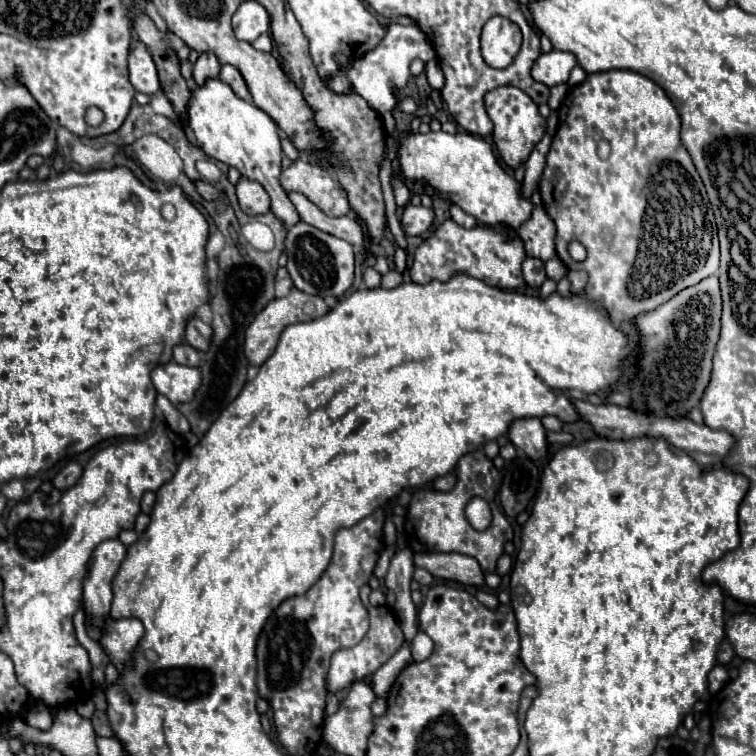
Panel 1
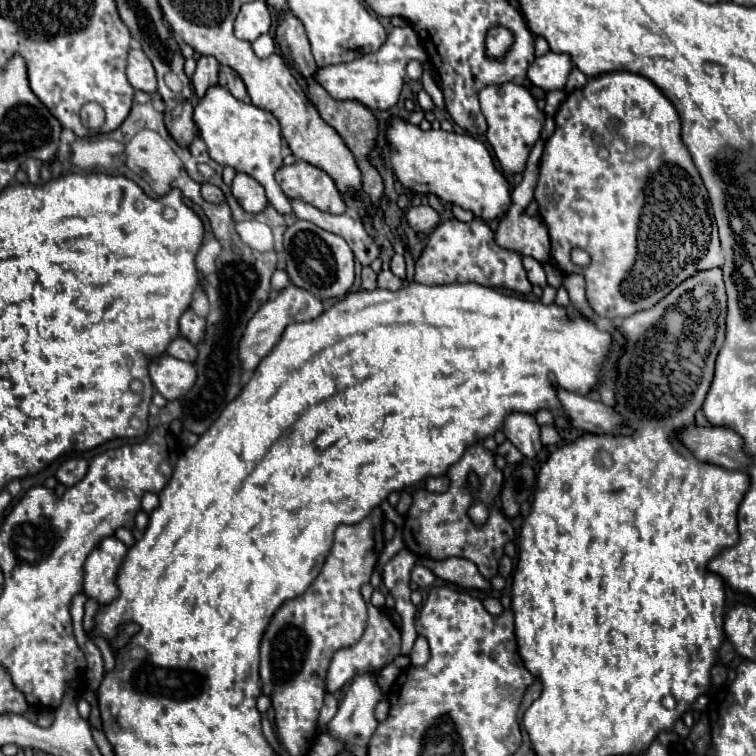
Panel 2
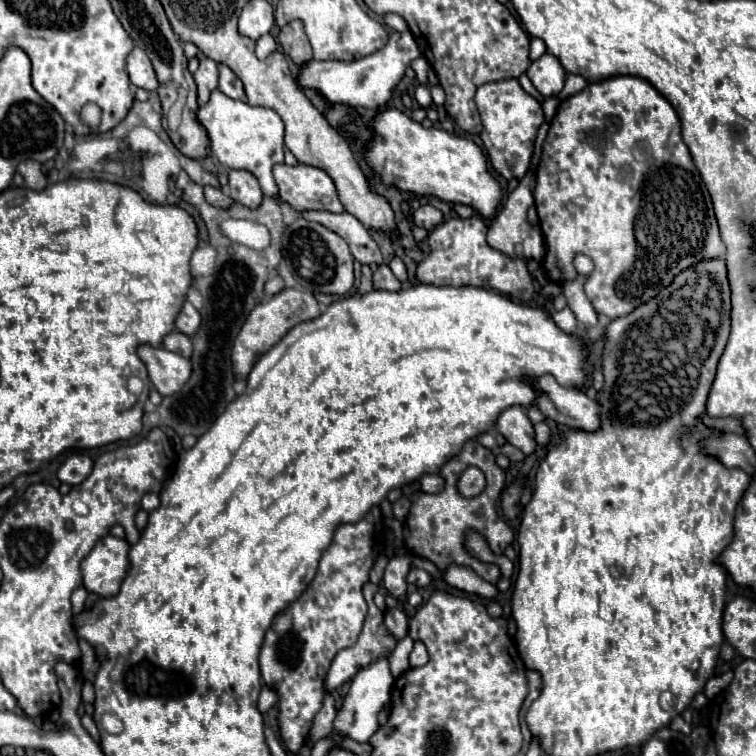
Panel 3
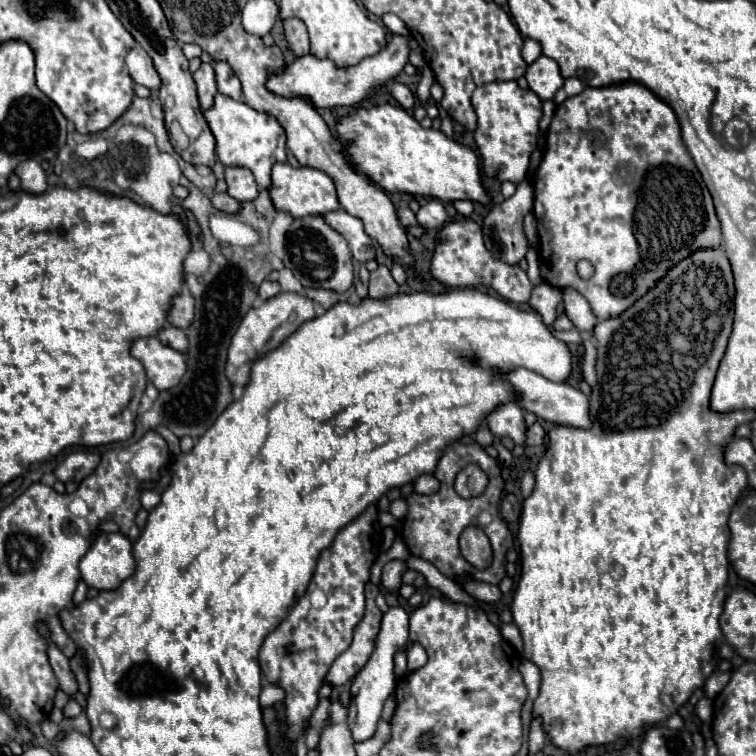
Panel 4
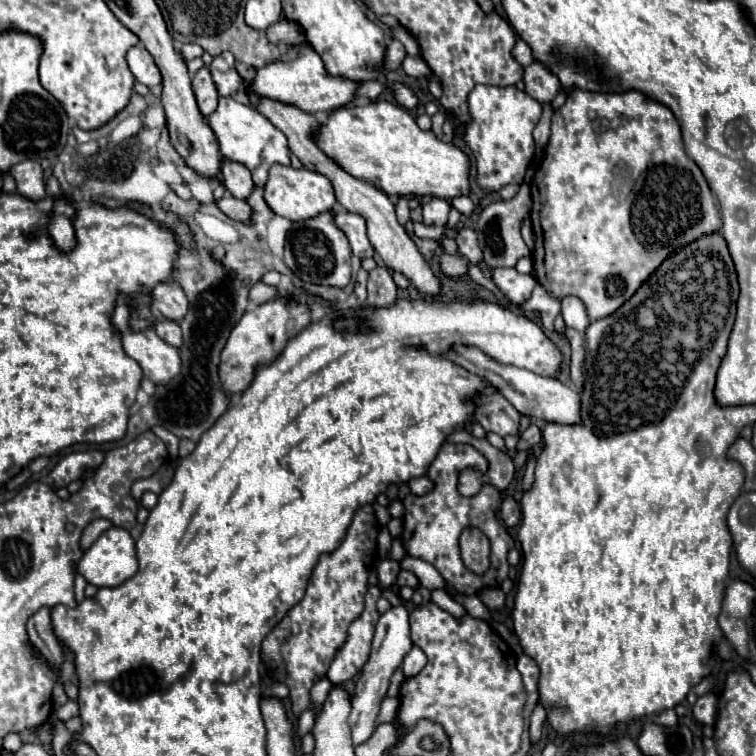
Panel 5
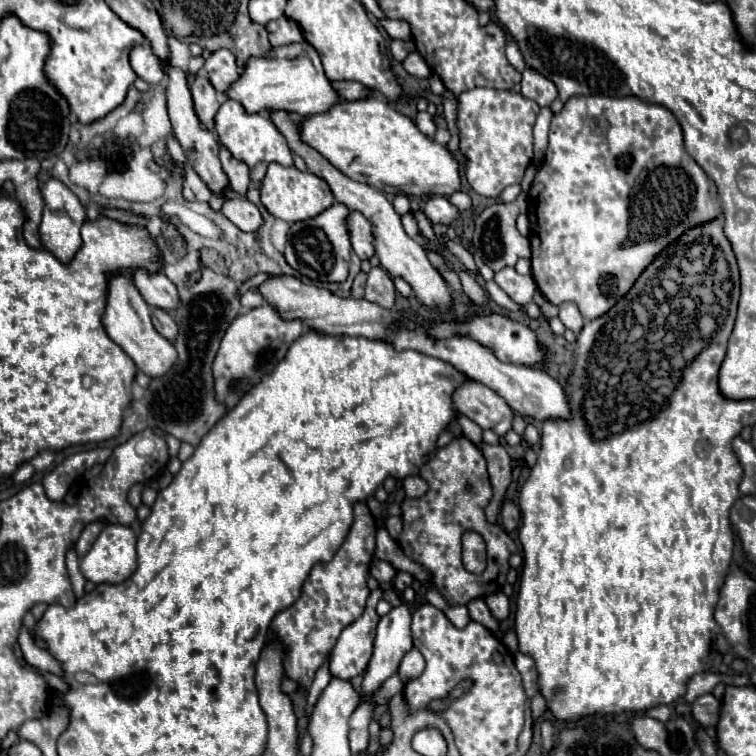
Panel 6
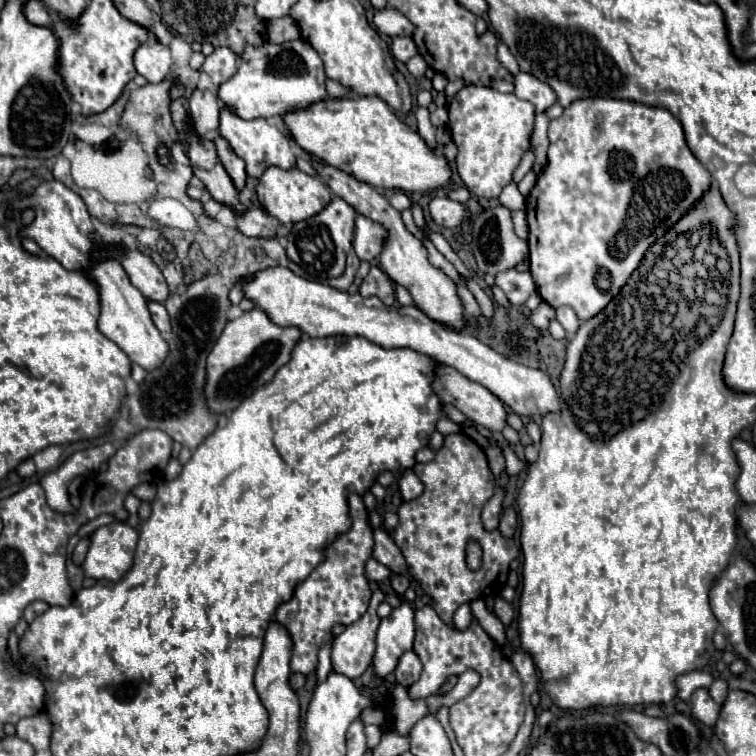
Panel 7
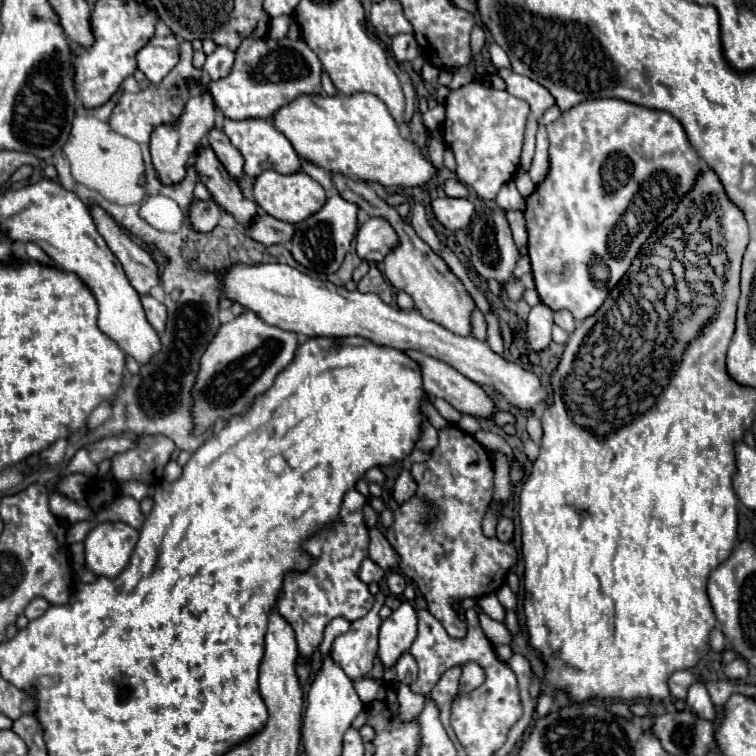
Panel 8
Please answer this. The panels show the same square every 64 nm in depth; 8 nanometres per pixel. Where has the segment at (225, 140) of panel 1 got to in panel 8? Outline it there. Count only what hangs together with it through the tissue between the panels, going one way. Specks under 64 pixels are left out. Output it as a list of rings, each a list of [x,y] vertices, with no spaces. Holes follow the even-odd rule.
[[[254,118],[254,120],[224,120],[224,128],[222,132],[230,138],[230,142],[242,152],[244,156],[244,174],[256,178],[260,174],[260,170],[276,170],[280,174],[296,174],[302,170],[302,160],[298,158],[298,154],[294,152],[292,144],[286,140],[286,136],[282,136],[272,122],[264,120],[264,118]]]

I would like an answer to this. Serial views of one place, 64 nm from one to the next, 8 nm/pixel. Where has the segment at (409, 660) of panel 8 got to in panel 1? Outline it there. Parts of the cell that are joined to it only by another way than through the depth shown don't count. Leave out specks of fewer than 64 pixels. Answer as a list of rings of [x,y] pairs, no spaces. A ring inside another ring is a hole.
[[[418,632],[416,638],[412,640],[412,660],[414,662],[426,660],[432,654],[432,648],[434,648],[432,640],[424,632]]]

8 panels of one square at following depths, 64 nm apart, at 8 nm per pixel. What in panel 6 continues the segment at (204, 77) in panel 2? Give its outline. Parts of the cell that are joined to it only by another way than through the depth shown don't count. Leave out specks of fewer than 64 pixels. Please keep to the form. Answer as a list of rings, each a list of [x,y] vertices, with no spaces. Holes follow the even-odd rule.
[[[198,76],[196,82],[192,84],[192,100],[194,100],[194,110],[196,110],[196,116],[198,120],[202,122],[202,126],[210,132],[214,132],[214,116],[220,108],[220,102],[216,98],[216,90],[212,88],[212,84]]]

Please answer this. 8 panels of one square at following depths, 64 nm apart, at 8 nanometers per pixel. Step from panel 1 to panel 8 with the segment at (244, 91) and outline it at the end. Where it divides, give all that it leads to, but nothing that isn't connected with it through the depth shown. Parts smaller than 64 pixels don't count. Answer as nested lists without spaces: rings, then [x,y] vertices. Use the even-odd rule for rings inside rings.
[[[218,46],[206,58],[204,70],[210,74],[212,80],[218,80],[218,78],[224,78],[232,70],[232,64],[234,64],[234,52],[228,50],[228,48],[224,48],[224,46]]]

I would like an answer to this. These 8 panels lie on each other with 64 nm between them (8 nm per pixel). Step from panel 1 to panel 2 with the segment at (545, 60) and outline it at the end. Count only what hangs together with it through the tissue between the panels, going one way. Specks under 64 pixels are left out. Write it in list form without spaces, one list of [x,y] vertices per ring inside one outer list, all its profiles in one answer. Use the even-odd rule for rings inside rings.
[[[546,52],[544,56],[532,62],[532,66],[528,68],[528,78],[534,86],[542,88],[544,92],[554,92],[564,88],[570,70],[572,70],[572,62],[566,54]]]

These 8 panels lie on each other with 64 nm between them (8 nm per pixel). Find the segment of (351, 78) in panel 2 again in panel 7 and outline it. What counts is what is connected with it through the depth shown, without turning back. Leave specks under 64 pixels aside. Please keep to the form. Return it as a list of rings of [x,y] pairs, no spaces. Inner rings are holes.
[[[396,36],[392,42],[392,54],[396,60],[408,62],[412,56],[418,54],[418,50],[416,50],[416,44],[410,36]],[[302,38],[282,44],[248,44],[238,56],[236,74],[218,86],[218,98],[238,118],[272,118],[322,100],[326,96],[324,80],[326,74],[320,56]]]

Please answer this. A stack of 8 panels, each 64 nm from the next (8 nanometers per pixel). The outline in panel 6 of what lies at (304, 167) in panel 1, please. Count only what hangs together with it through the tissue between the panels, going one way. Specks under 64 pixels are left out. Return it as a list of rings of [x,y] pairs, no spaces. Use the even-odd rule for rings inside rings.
[[[270,164],[268,172],[262,180],[260,200],[272,216],[276,216],[280,220],[286,220],[286,222],[298,222],[298,220],[314,218],[322,210],[332,206],[334,204],[334,194],[328,188],[328,184],[322,178],[314,176],[312,172],[300,172],[294,166],[284,168],[280,164]]]

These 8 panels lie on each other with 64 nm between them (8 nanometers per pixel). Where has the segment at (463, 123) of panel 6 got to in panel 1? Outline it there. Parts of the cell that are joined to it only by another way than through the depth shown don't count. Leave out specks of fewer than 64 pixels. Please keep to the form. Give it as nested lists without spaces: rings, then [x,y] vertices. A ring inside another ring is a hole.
[[[500,86],[500,88],[494,88],[494,90],[486,92],[484,106],[486,106],[486,112],[488,112],[492,124],[494,124],[492,140],[494,140],[496,148],[498,148],[500,158],[510,168],[518,168],[520,164],[524,164],[528,160],[532,148],[544,136],[546,120],[540,116],[538,106],[534,104],[534,100],[516,86]]]

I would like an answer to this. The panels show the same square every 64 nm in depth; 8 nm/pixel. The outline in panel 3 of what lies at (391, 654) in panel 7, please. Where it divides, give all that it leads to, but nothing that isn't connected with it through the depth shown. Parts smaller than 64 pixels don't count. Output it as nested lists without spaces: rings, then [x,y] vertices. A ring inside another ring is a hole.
[[[390,608],[384,614],[384,626],[392,638],[402,640],[408,634],[408,616],[400,608]],[[382,656],[362,668],[350,684],[350,690],[344,698],[342,708],[338,710],[338,716],[334,720],[334,730],[342,732],[344,736],[356,740],[356,742],[368,742],[370,736],[378,730],[378,714],[380,710],[390,702],[390,688],[394,684],[394,678],[390,674],[390,662],[388,656]]]

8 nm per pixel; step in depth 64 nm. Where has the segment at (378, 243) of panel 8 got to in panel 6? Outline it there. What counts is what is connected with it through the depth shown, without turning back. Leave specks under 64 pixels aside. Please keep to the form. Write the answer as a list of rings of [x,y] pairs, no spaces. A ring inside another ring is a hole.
[[[352,212],[348,218],[348,230],[350,230],[350,242],[356,256],[360,260],[370,260],[376,252],[372,224],[360,212]]]

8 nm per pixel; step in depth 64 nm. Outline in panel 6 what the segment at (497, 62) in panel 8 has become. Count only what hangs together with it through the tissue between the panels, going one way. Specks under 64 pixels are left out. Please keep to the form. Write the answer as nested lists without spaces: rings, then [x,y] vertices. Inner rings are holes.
[[[508,40],[508,44],[506,44],[506,58],[508,58],[508,62],[514,66],[514,70],[522,72],[522,70],[526,68],[526,66],[524,66],[524,60],[522,60],[522,54],[520,54],[518,46],[516,46],[512,40]]]

